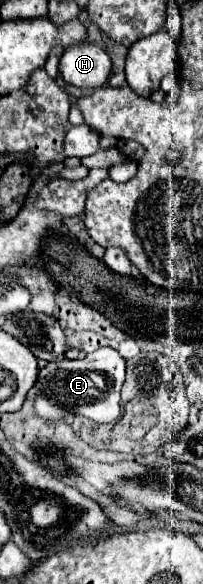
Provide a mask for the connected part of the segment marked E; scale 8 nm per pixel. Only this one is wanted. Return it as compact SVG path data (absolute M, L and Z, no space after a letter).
M98 348L94 352L90 352L86 358L82 360L54 360L48 362L46 368L40 368L38 372L38 380L34 384L36 390L36 398L34 398L34 412L38 418L46 420L46 422L58 422L66 416L86 416L94 422L114 422L120 416L120 388L124 384L124 358L112 350L112 348Z

